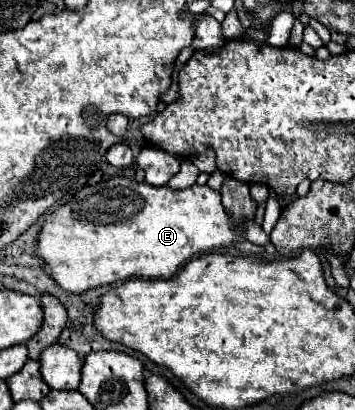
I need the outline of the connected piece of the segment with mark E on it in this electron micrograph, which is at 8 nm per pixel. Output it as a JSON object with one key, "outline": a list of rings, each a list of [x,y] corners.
{"outline":[[[108,178],[96,186],[86,186],[82,192],[74,194],[74,198],[62,206],[58,206],[52,214],[48,214],[40,234],[38,234],[38,252],[36,256],[44,260],[46,272],[50,278],[72,294],[82,294],[96,286],[108,286],[114,282],[124,282],[132,276],[136,278],[172,278],[186,260],[192,256],[228,246],[234,242],[254,242],[268,244],[270,238],[254,220],[246,222],[244,234],[234,232],[226,210],[222,206],[219,191],[210,186],[190,186],[184,190],[172,190],[170,186],[150,186],[146,182],[136,182],[128,178]]]}

